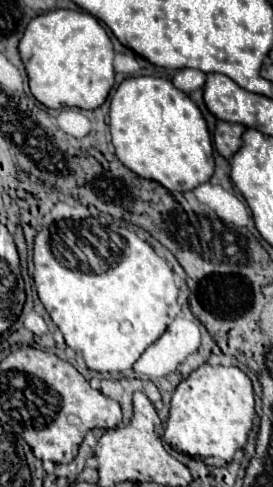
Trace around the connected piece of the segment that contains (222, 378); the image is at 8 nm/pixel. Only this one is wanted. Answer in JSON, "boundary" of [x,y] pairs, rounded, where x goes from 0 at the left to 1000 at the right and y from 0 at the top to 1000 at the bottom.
{"boundary":[[[740,747],[645,793],[601,903],[637,924],[659,924],[762,957],[813,961],[850,949],[864,924],[901,916],[930,854],[930,805],[916,776],[864,752]]]}

